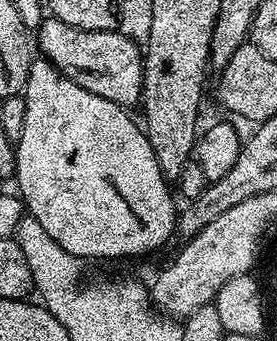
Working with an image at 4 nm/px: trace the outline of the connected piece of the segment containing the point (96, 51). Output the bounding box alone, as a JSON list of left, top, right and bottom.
[38,17,144,109]

